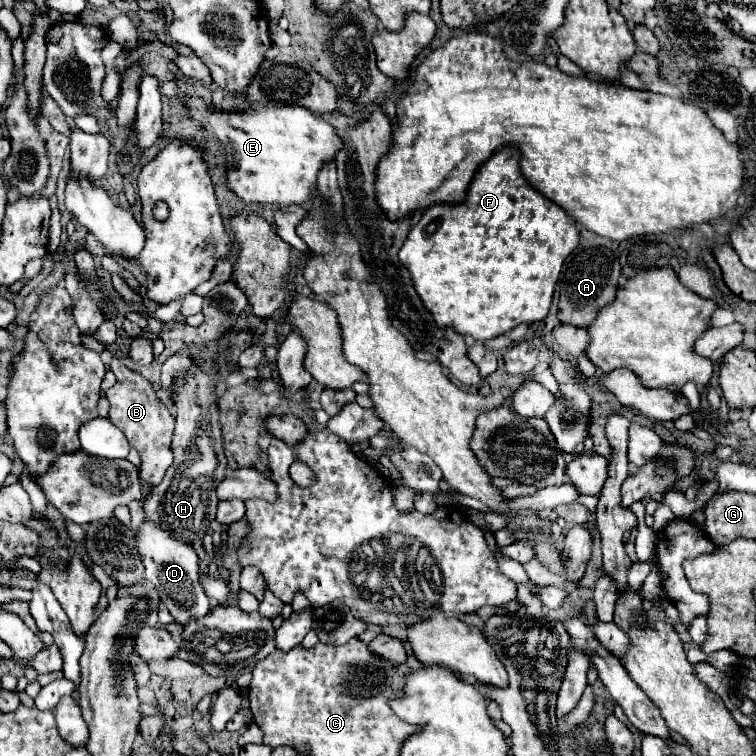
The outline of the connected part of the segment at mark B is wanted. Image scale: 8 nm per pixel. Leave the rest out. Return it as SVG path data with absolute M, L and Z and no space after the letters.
M120 360L110 362L110 370L116 374L116 384L106 390L106 398L110 402L108 418L126 434L130 446L134 446L142 458L140 476L152 486L160 484L168 466L174 462L172 456L172 434L174 434L174 414L166 408L154 392L154 386L138 372L126 368Z

